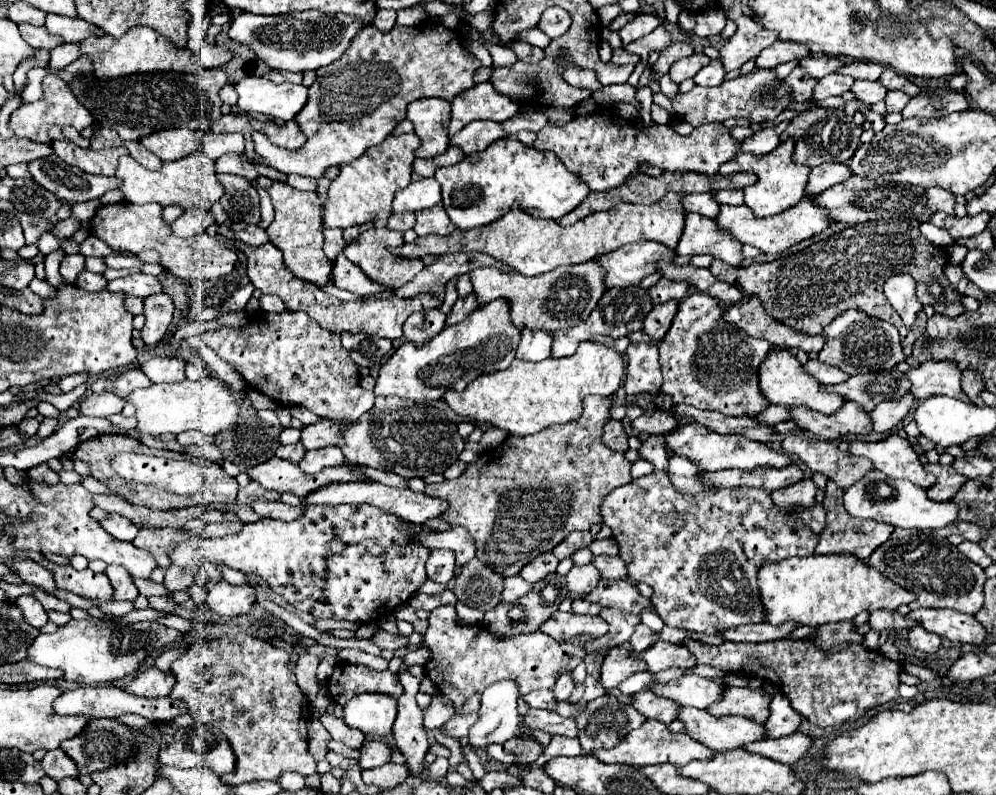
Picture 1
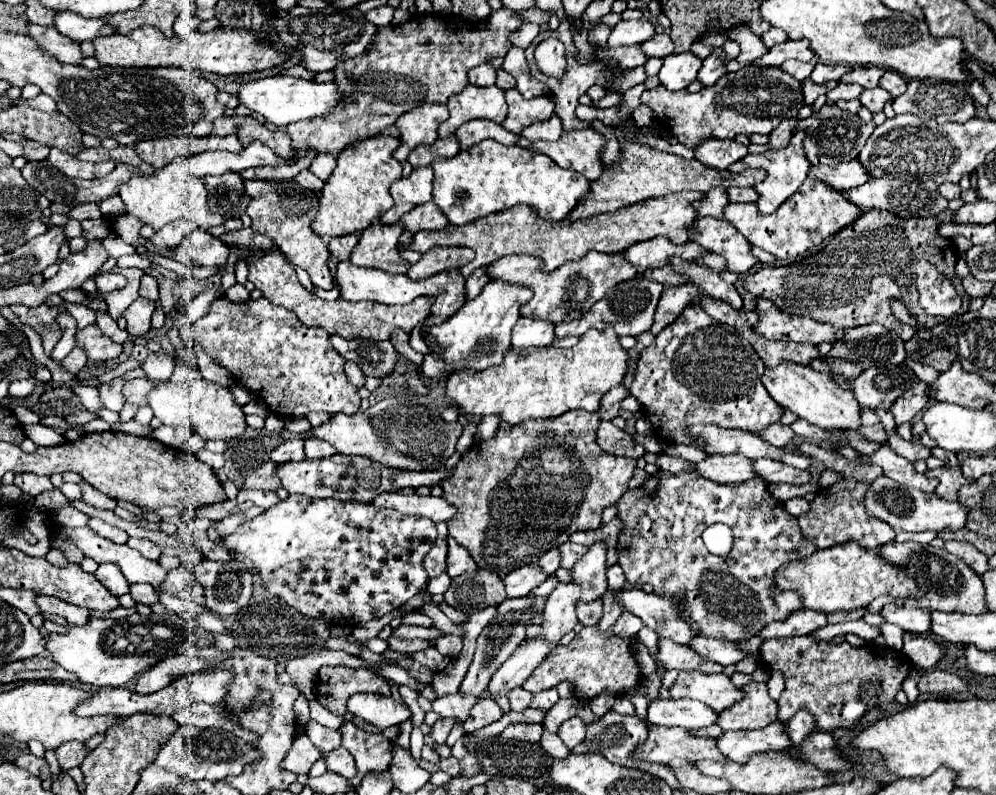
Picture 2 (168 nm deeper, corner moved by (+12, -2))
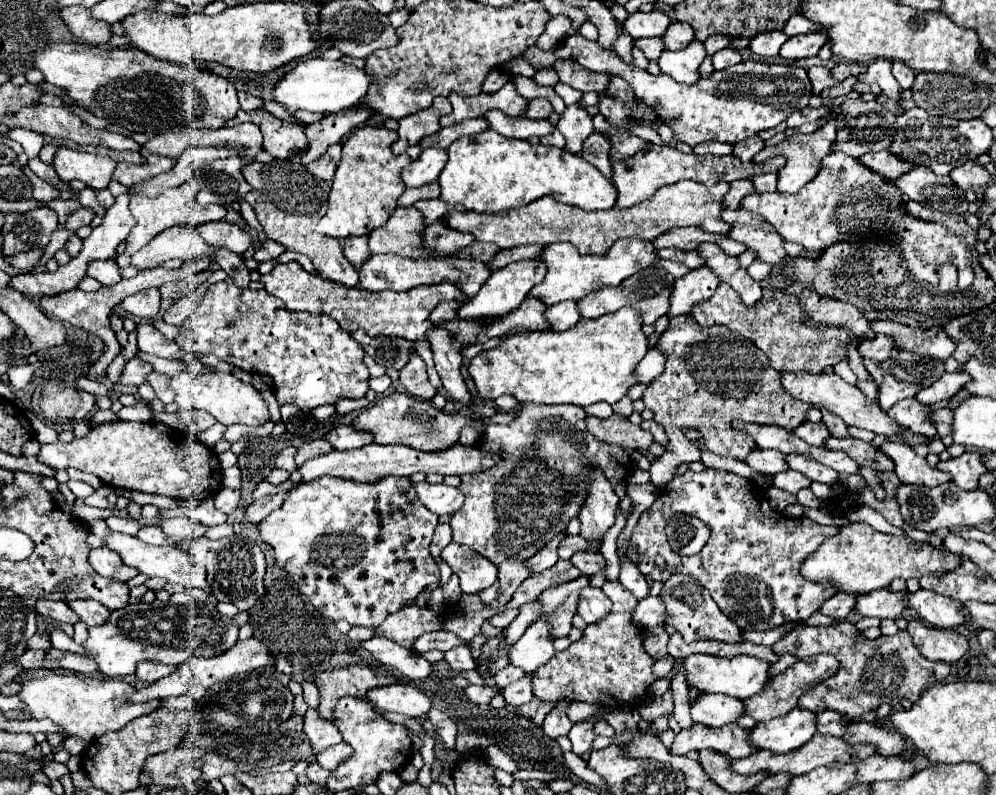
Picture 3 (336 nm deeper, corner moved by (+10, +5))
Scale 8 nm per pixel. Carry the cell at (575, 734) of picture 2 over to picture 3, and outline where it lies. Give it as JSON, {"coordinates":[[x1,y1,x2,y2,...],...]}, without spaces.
{"coordinates":[[574,723,568,737,572,741,572,751,576,755,582,755,582,753,586,753,590,749,596,735,594,735,594,727,590,723]]}

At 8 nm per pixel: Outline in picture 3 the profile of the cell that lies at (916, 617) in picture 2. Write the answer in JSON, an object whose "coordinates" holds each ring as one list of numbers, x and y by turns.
{"coordinates":[[926,589,910,593,906,597,906,605,916,609,920,619,932,627,954,629,958,625,964,625,964,617,968,617,968,613,964,613,964,603]]}

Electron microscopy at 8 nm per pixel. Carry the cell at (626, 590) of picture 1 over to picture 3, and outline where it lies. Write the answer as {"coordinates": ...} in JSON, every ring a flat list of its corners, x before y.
{"coordinates":[[672,575,664,583,660,597,666,603,668,627,682,633,684,641,688,641,688,643,698,641,698,639,716,639,716,641,724,641,724,643,740,643,742,641,740,627,718,609,716,601,712,601,708,589,704,589,698,581,694,581,694,577]]}

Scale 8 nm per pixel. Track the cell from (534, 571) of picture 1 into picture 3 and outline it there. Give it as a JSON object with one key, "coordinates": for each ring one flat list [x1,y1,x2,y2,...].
{"coordinates":[[568,535,558,547,558,555,560,559,570,559,578,551,598,551,598,549,600,541,584,541,584,537,580,535]]}

